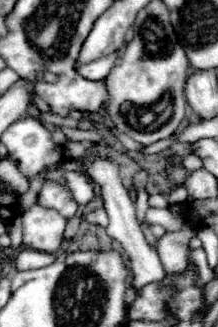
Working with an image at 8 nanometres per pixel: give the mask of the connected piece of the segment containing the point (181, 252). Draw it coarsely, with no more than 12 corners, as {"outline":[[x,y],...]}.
{"outline":[[185,222],[167,232],[157,252],[169,274],[181,274],[189,260],[187,242],[197,230]]}

